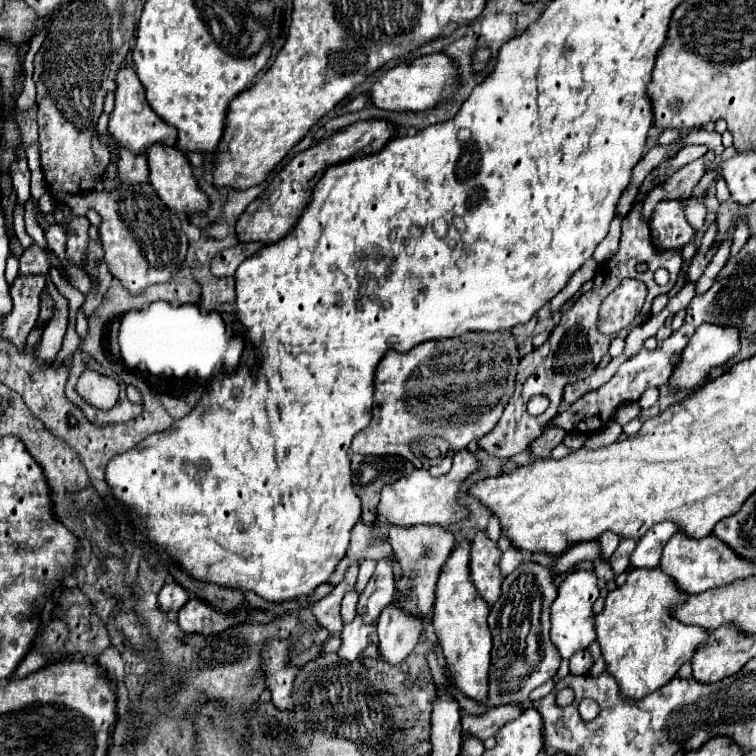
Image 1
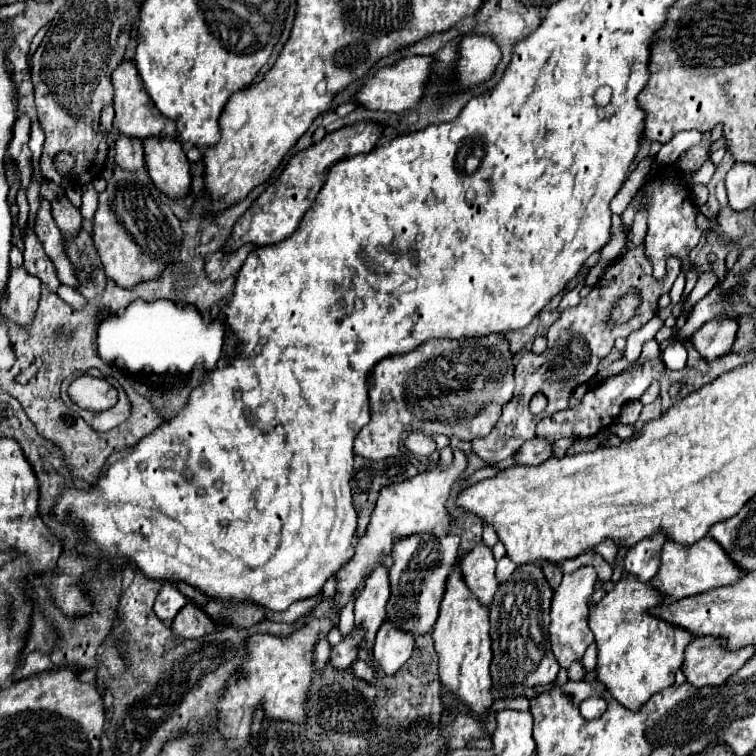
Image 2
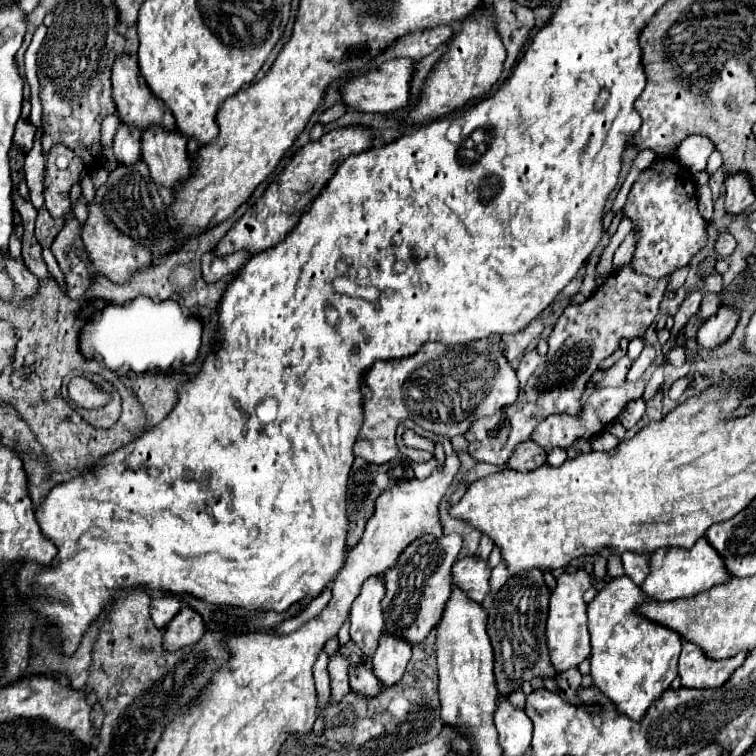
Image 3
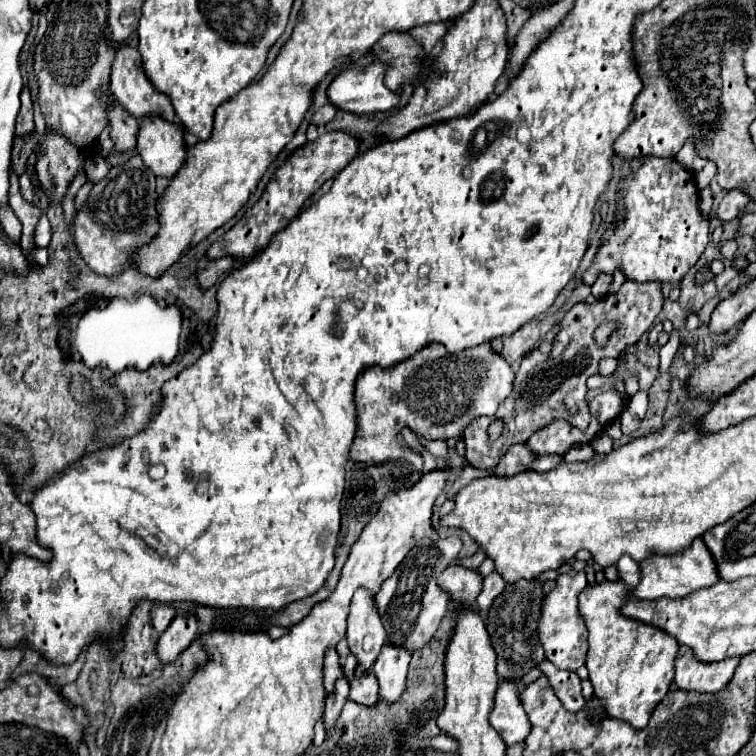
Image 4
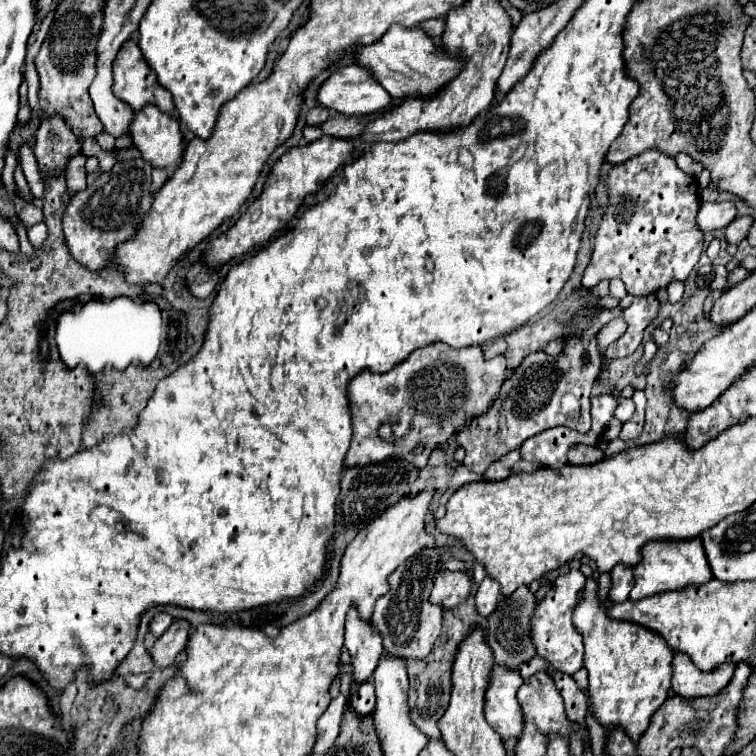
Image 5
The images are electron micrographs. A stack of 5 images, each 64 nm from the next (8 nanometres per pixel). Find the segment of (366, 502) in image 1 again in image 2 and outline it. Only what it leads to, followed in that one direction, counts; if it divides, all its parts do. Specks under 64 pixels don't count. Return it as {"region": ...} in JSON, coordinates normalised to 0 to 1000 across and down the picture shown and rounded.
{"region":[[[479,603],[468,606],[468,624],[463,643],[474,675],[474,701],[471,701],[474,709],[484,704],[503,646],[519,638],[537,635],[550,624],[553,622],[537,606],[511,606],[511,608],[484,608]]]}

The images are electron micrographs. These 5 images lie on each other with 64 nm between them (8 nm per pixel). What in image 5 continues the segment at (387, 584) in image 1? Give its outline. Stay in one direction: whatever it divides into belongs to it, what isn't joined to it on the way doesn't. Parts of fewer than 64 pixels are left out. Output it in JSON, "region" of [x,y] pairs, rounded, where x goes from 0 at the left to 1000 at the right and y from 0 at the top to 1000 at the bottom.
{"region":[[[466,799],[460,817],[458,817],[455,854],[466,865],[466,878],[468,878],[466,899],[471,905],[487,899],[492,894],[503,868],[508,865],[508,854],[505,854],[505,839],[497,836],[492,820],[476,817],[471,799]]]}

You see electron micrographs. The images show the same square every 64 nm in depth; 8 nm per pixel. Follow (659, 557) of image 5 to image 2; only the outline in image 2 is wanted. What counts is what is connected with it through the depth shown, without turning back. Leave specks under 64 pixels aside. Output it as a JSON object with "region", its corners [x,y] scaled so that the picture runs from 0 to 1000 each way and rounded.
{"region":[[[934,709],[913,722],[897,720],[892,714],[881,714],[881,720],[876,725],[876,735],[873,735],[873,754],[862,765],[862,772],[886,791],[907,791],[907,788],[937,783],[950,775],[971,772],[974,767],[979,767],[984,762],[987,762],[987,757],[958,730],[958,725],[952,725],[952,720],[947,720],[947,714]]]}

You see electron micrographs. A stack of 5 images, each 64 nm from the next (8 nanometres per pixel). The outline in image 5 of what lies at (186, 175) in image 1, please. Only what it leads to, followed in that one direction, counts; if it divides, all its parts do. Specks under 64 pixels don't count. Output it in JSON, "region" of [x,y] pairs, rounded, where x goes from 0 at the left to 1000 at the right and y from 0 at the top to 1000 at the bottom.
{"region":[[[190,143],[175,161],[175,188],[188,201],[188,209],[204,222],[214,222],[228,230],[243,204],[243,180],[238,161],[228,153],[217,153],[209,143]]]}

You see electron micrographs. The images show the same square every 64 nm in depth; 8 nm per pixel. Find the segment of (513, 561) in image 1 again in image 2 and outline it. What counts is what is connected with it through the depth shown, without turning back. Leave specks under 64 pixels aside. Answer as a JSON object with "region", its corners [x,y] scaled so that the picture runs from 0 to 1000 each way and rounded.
{"region":[[[667,735],[659,741],[659,751],[656,751],[656,762],[659,762],[659,770],[667,770],[677,757],[683,754],[683,746],[677,743],[675,735]]]}

